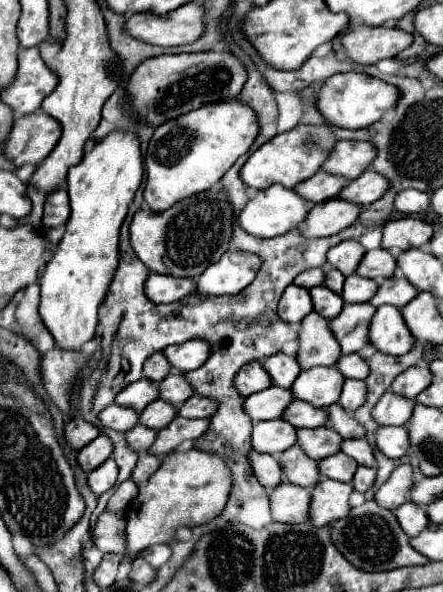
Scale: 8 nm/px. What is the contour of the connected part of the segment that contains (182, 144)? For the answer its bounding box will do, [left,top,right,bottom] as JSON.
[143,101,259,211]

